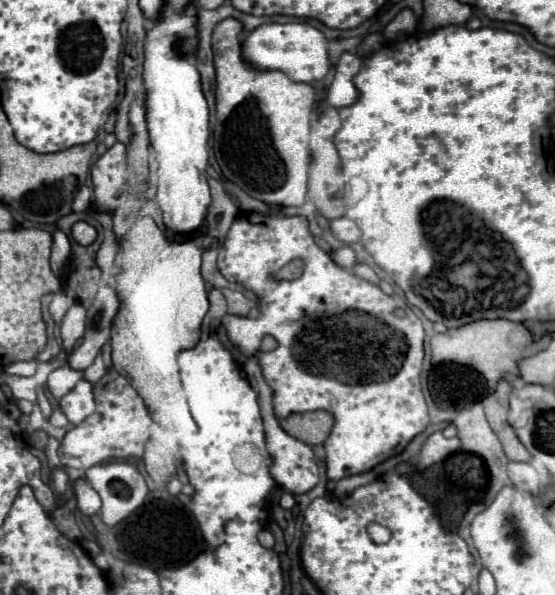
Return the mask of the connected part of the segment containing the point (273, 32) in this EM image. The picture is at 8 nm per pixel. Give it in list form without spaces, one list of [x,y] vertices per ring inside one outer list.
[[[267,22],[249,32],[243,40],[243,60],[255,70],[281,70],[295,82],[321,80],[329,70],[325,36],[307,22]]]

